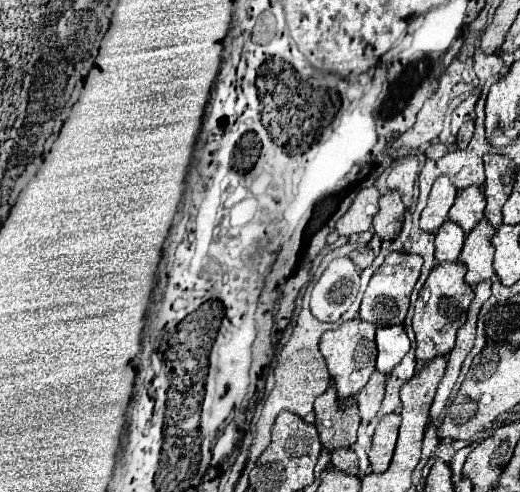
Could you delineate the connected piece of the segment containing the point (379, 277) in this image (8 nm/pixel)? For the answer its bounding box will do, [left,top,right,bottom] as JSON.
[360,252,422,328]

